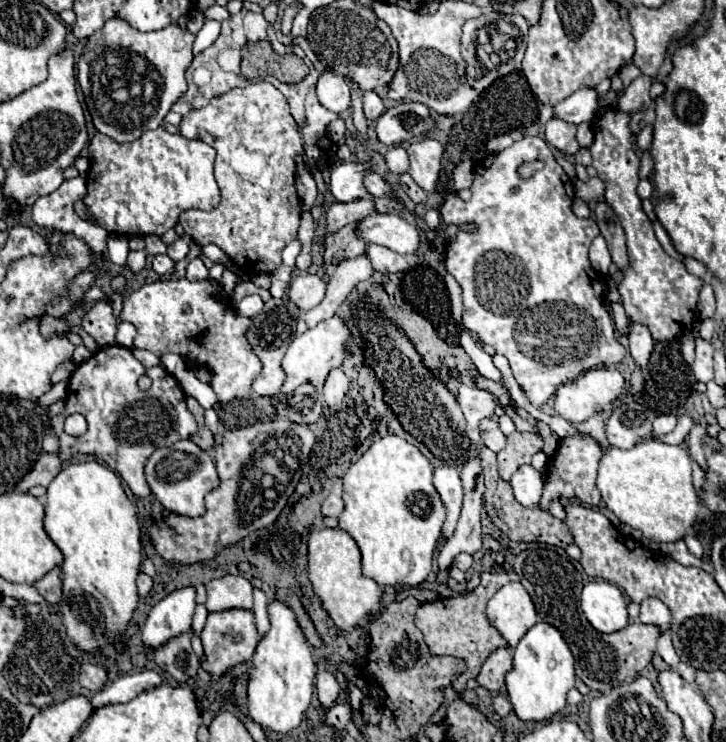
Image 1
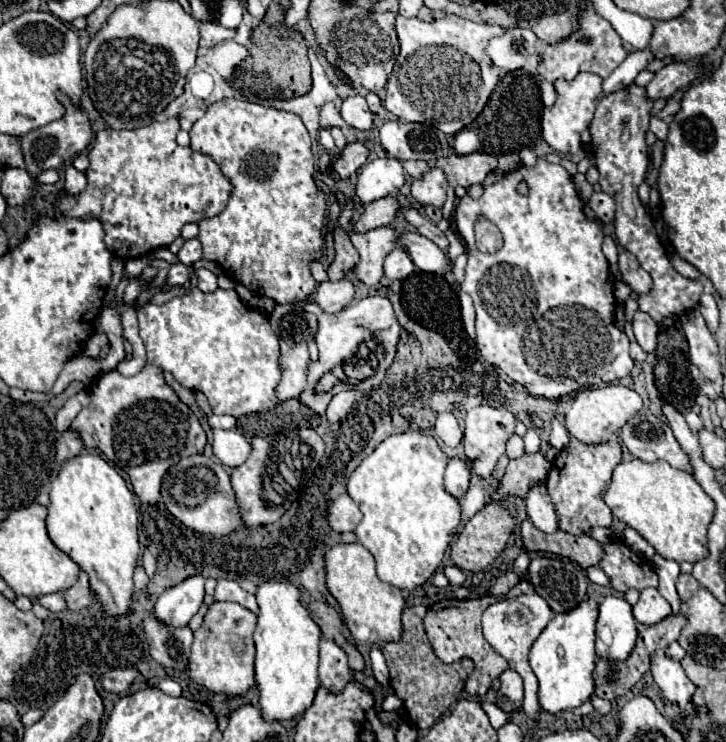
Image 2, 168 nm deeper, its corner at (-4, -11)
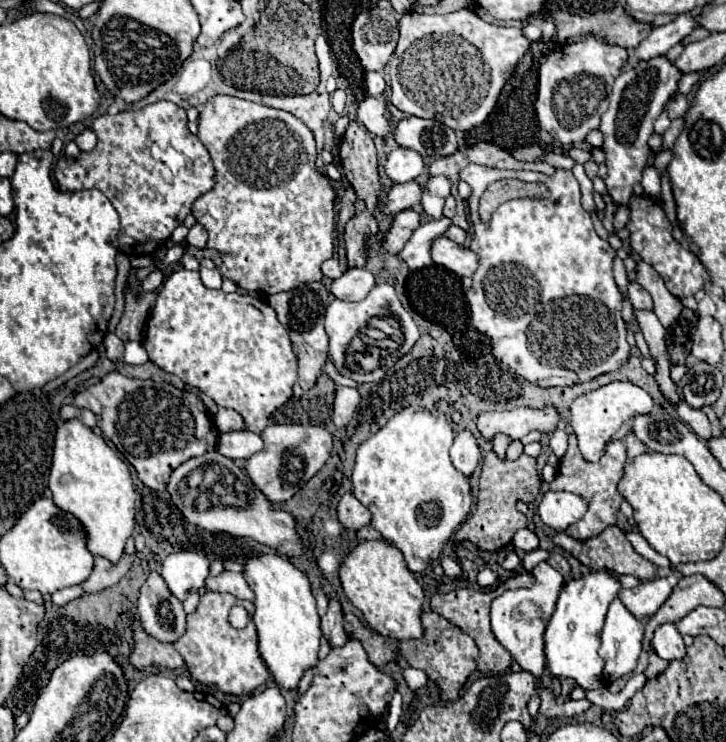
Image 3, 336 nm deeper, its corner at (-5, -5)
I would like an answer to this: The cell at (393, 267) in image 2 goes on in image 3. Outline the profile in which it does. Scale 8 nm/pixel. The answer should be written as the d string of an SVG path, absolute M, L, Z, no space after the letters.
M440 218L428 224L418 226L412 232L412 238L406 242L406 246L398 252L398 256L408 264L410 270L418 270L432 264L430 258L430 242L438 236L444 236L444 230L452 224L450 218Z

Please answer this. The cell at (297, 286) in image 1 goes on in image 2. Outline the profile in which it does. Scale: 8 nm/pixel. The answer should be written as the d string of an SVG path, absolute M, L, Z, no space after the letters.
M351 280L321 282L317 286L315 300L325 312L339 312L355 302L355 286Z

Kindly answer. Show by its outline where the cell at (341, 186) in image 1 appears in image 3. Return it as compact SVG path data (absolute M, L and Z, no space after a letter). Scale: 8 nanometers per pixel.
M408 148L392 150L386 158L386 164L384 164L384 174L394 184L414 180L422 174L422 170L424 170L422 156L414 150L408 150Z

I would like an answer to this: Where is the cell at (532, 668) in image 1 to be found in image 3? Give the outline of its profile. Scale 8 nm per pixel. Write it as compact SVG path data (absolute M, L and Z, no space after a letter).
M608 570L590 572L578 580L570 580L556 602L556 610L546 626L544 632L544 656L546 666L552 678L574 680L580 688L596 690L602 688L602 670L604 662L600 662L598 646L600 646L600 632L604 626L604 616L610 602L618 596L620 584L616 582L614 574Z

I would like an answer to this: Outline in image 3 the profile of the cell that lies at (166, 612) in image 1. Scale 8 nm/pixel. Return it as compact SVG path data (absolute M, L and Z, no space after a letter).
M182 550L164 560L160 574L168 590L176 598L186 600L190 592L198 592L204 586L208 578L208 560L204 554Z

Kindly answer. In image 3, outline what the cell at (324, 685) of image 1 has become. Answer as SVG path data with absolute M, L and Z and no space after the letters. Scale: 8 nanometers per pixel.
M330 600L328 612L322 616L322 634L332 648L340 648L348 642L348 634L342 628L342 608L338 600Z

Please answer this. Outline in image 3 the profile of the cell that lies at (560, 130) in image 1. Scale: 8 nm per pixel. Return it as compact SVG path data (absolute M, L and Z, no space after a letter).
M594 36L550 52L540 66L538 78L536 116L540 128L550 132L552 138L564 146L576 146L584 142L586 134L598 128L600 116L608 108L608 94L614 80L622 72L626 58L628 52L624 48L606 44Z

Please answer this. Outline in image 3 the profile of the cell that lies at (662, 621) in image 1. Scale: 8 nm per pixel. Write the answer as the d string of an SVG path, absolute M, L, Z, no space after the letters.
M674 570L671 577L654 578L652 582L642 582L636 588L620 590L620 600L638 620L648 618L668 600L680 578L682 576Z

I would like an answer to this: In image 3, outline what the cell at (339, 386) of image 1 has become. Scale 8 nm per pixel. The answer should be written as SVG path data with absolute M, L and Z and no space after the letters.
M338 386L336 388L336 400L334 400L334 410L332 410L332 422L342 428L348 424L350 416L356 412L360 402L360 394L356 388L348 386Z

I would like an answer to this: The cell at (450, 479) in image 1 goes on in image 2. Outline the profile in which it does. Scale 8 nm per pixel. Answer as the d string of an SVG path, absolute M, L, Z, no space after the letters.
M451 458L447 464L447 470L445 470L447 492L453 494L455 498L461 498L469 488L469 478L471 478L471 470L469 470L467 462L461 458Z

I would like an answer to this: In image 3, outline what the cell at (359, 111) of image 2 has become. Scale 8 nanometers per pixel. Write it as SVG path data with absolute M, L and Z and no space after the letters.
M366 96L362 102L358 102L356 118L362 122L368 132L376 136L388 136L390 134L390 112L384 108L384 104L372 96Z

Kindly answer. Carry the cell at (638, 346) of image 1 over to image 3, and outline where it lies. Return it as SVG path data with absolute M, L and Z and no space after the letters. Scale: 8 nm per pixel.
M634 280L628 284L628 296L630 296L630 302L636 310L652 310L650 294L642 286L638 286Z

